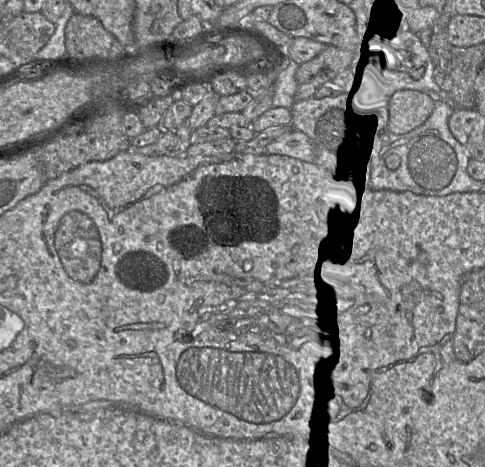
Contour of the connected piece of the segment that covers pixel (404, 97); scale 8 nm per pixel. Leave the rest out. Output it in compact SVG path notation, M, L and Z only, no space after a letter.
M415 89L399 92L394 103L390 129L406 134L422 125L432 114L435 100L427 93Z

